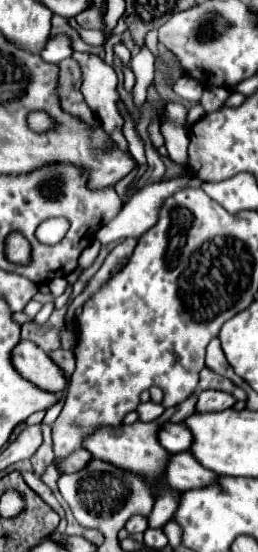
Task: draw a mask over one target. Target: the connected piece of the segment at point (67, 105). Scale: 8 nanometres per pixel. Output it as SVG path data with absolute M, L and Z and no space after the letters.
M64 59L60 63L60 103L62 109L68 113L74 113L82 121L90 125L98 125L98 117L94 111L86 105L82 93L80 93L80 83L82 83L82 73L78 69L78 63L74 59Z

